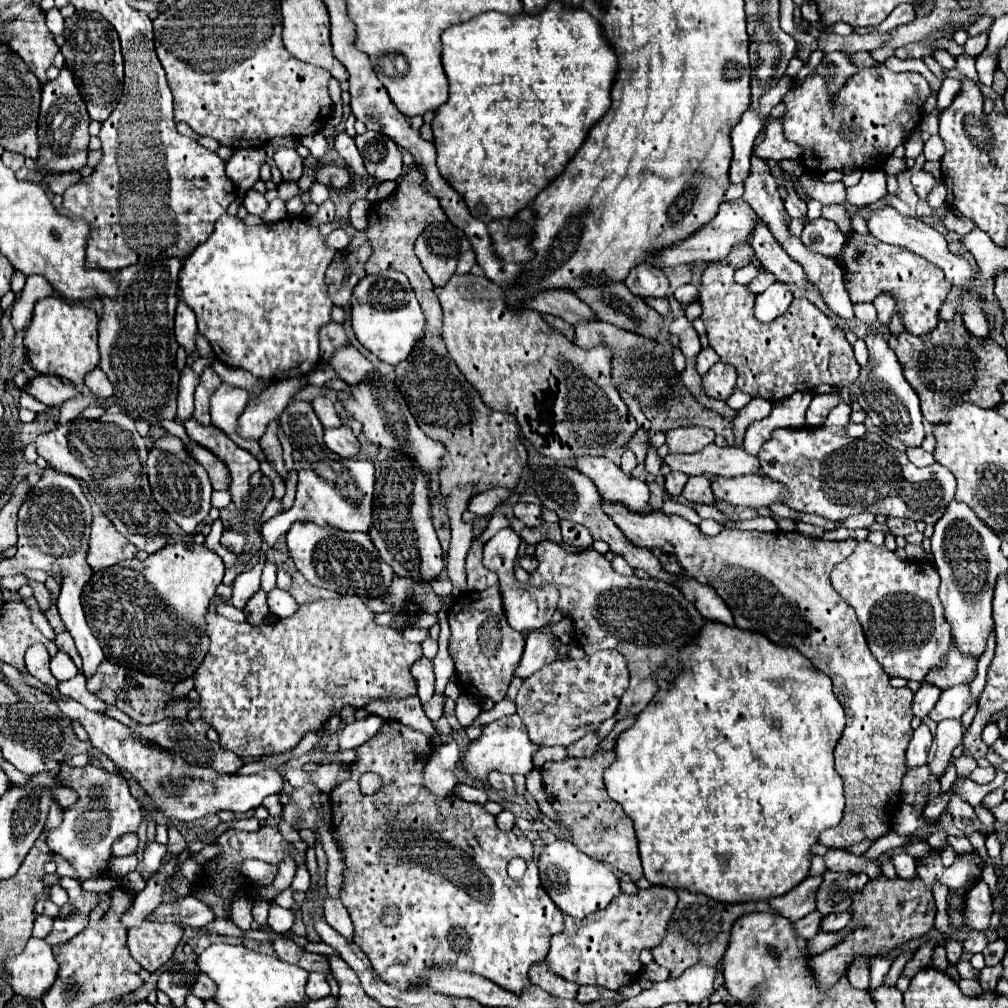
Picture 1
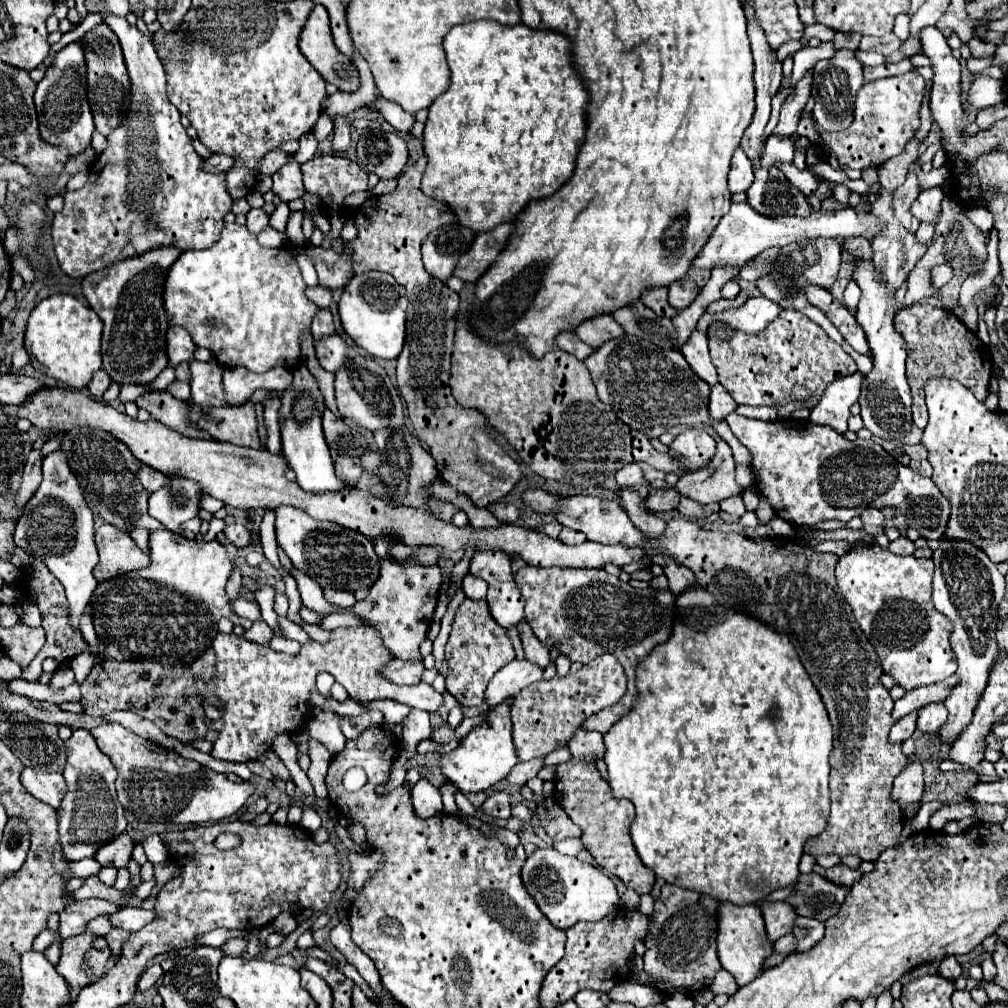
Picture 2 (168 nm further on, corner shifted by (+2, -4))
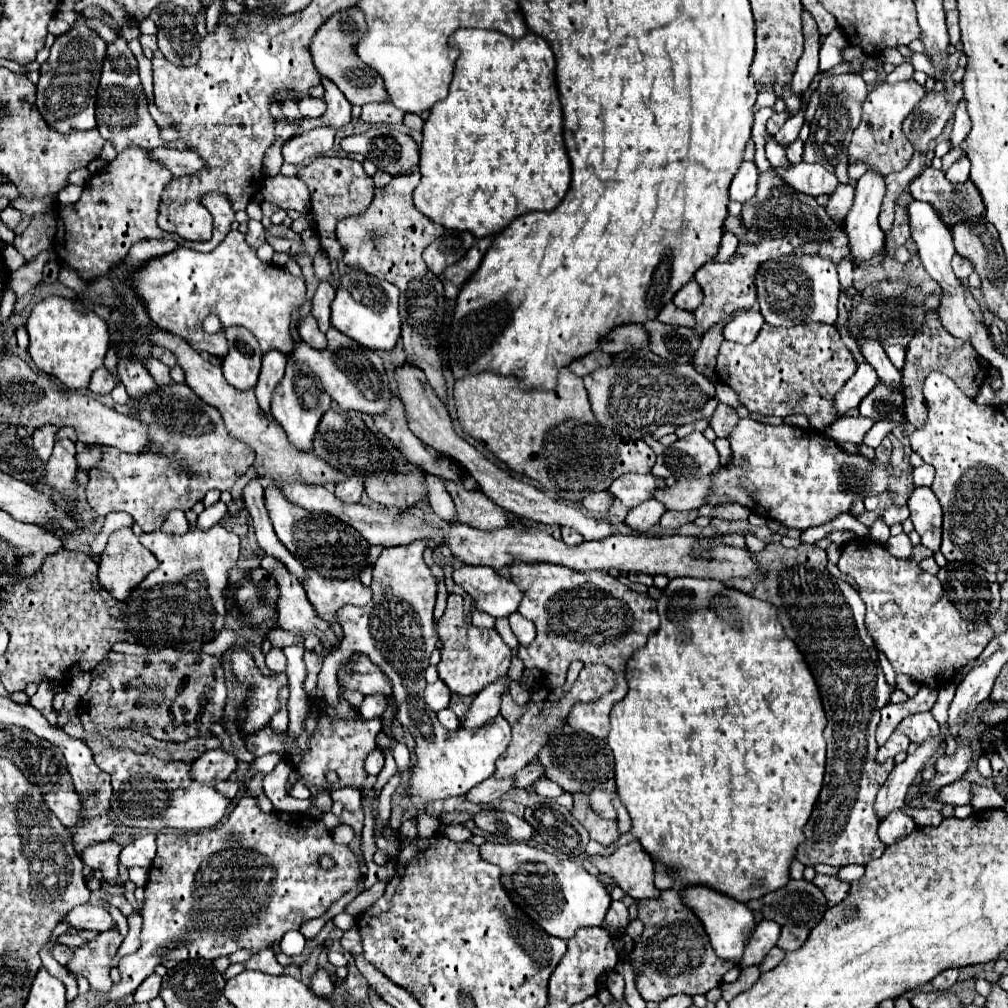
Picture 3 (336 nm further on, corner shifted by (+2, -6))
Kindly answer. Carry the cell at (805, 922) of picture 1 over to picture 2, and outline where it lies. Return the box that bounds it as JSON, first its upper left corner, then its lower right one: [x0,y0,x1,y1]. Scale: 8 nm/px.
[773,933,797,953]

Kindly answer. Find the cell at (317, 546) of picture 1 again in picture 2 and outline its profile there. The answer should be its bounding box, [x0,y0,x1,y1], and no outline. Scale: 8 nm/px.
[275,505,381,591]

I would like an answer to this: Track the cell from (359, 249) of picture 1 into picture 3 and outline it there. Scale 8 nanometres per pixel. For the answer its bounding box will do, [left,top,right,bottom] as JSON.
[265,225,305,255]

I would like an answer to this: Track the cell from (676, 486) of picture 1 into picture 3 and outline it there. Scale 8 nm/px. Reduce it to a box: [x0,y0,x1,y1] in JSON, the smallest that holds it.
[625,499,665,533]

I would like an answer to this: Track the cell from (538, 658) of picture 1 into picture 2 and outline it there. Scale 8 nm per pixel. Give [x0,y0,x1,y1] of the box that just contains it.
[485,659,543,705]

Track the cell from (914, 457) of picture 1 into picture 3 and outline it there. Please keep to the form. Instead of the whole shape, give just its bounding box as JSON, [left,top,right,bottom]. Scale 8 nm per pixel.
[913,465,935,487]

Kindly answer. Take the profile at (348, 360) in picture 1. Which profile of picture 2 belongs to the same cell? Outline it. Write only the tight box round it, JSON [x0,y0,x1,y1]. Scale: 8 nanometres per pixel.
[315,333,349,373]

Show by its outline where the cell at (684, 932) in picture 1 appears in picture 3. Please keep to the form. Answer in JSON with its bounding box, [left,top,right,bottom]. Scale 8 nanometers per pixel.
[633,889,735,1001]

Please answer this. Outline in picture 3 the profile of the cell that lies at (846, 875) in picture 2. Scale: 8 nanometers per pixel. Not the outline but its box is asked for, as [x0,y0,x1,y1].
[813,875,849,907]

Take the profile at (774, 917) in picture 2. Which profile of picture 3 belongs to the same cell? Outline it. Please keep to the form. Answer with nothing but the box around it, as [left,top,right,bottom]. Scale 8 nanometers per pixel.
[739,921,781,967]

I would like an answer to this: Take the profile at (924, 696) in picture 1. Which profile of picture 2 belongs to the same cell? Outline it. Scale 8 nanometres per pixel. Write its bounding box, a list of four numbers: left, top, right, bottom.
[889,711,919,741]

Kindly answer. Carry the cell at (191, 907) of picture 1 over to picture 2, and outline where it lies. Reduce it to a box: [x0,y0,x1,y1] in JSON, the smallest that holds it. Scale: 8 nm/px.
[111,907,157,931]

